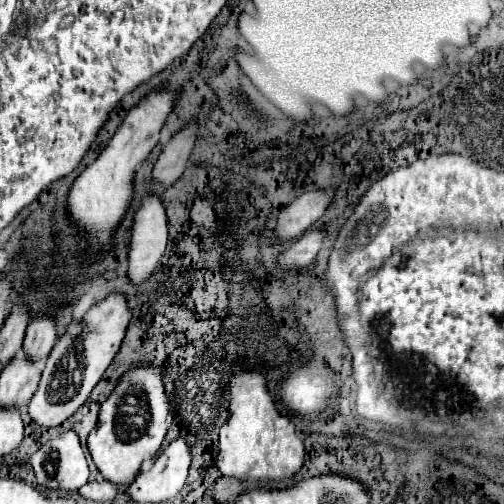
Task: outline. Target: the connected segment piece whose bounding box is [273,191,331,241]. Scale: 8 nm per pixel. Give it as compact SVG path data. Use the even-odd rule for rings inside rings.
M309 191L309 193L303 193L301 197L297 197L293 203L285 205L279 211L277 227L273 229L275 239L279 239L279 241L297 239L323 215L329 201L331 201L331 193Z

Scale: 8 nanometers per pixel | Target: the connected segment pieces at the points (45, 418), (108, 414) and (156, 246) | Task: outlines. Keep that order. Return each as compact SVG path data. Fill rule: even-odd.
M109 295L97 305L93 305L81 323L69 325L67 333L63 333L57 339L57 345L53 347L41 381L39 389L29 401L29 417L41 425L41 427L57 427L65 419L69 419L89 397L89 393L95 389L99 379L103 377L105 369L111 365L113 357L119 351L119 345L125 337L127 323L131 319L131 309L127 305L125 295Z
M139 365L127 371L109 399L101 405L99 423L89 433L89 451L99 473L115 485L131 485L141 471L143 461L153 459L167 435L169 401L163 391L161 371L151 365Z
M145 197L133 221L129 249L129 279L135 287L149 281L167 247L165 209L157 197Z

